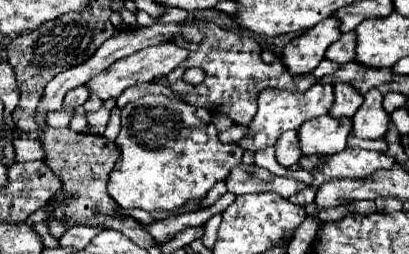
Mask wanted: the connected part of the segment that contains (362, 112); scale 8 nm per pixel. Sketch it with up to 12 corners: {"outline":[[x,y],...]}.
{"outline":[[374,87],[352,117],[352,133],[382,139],[388,113]]}

